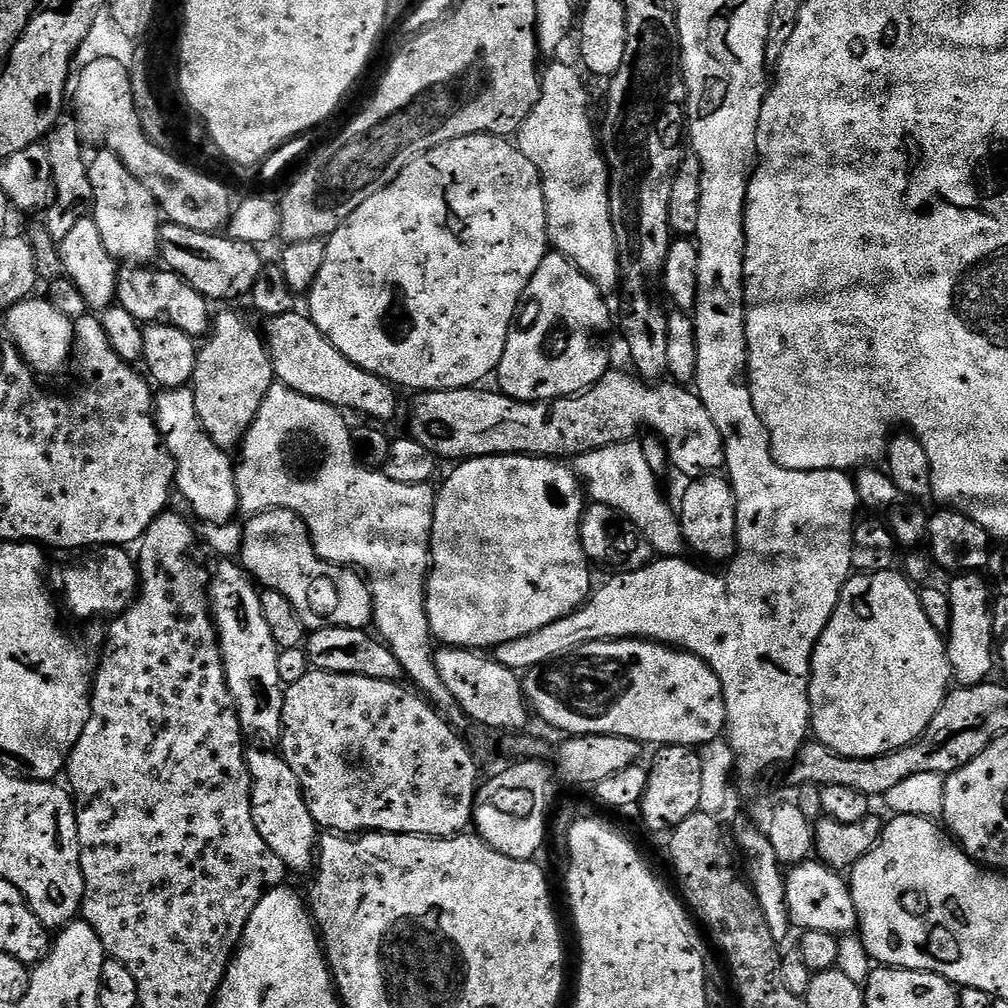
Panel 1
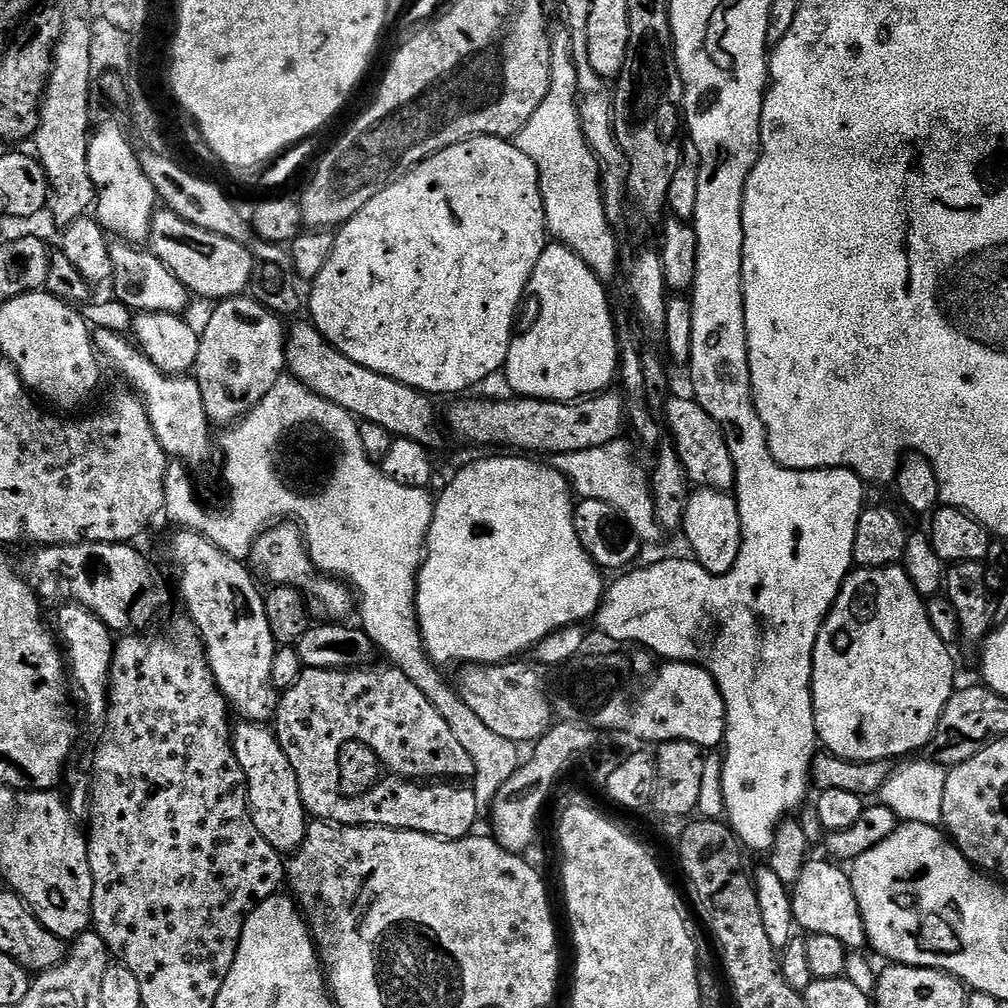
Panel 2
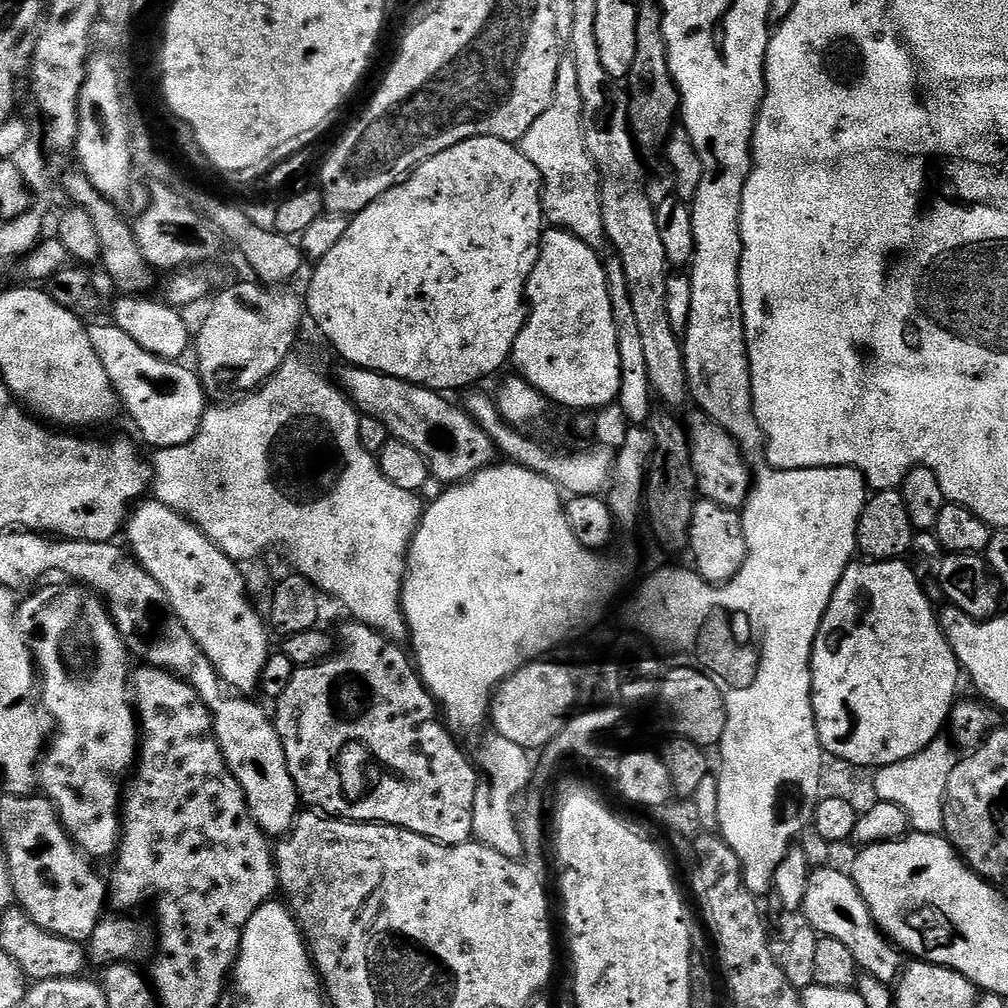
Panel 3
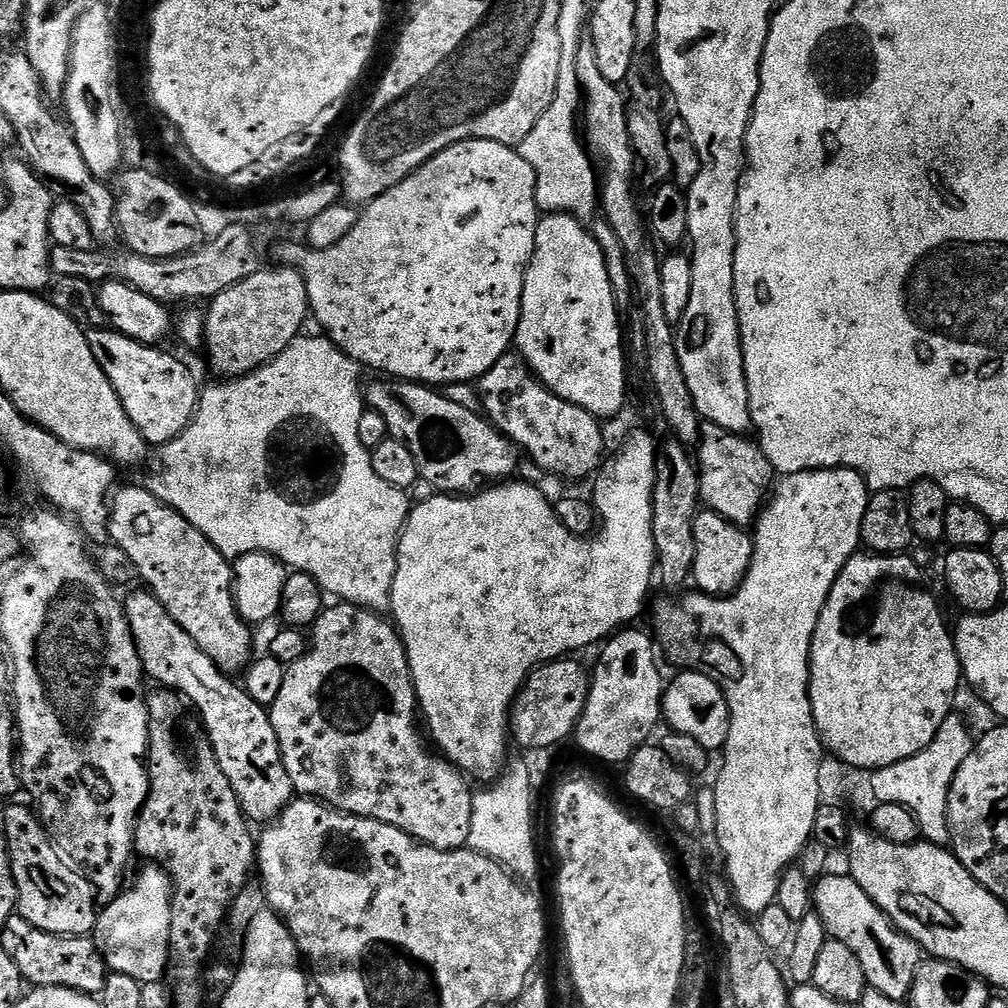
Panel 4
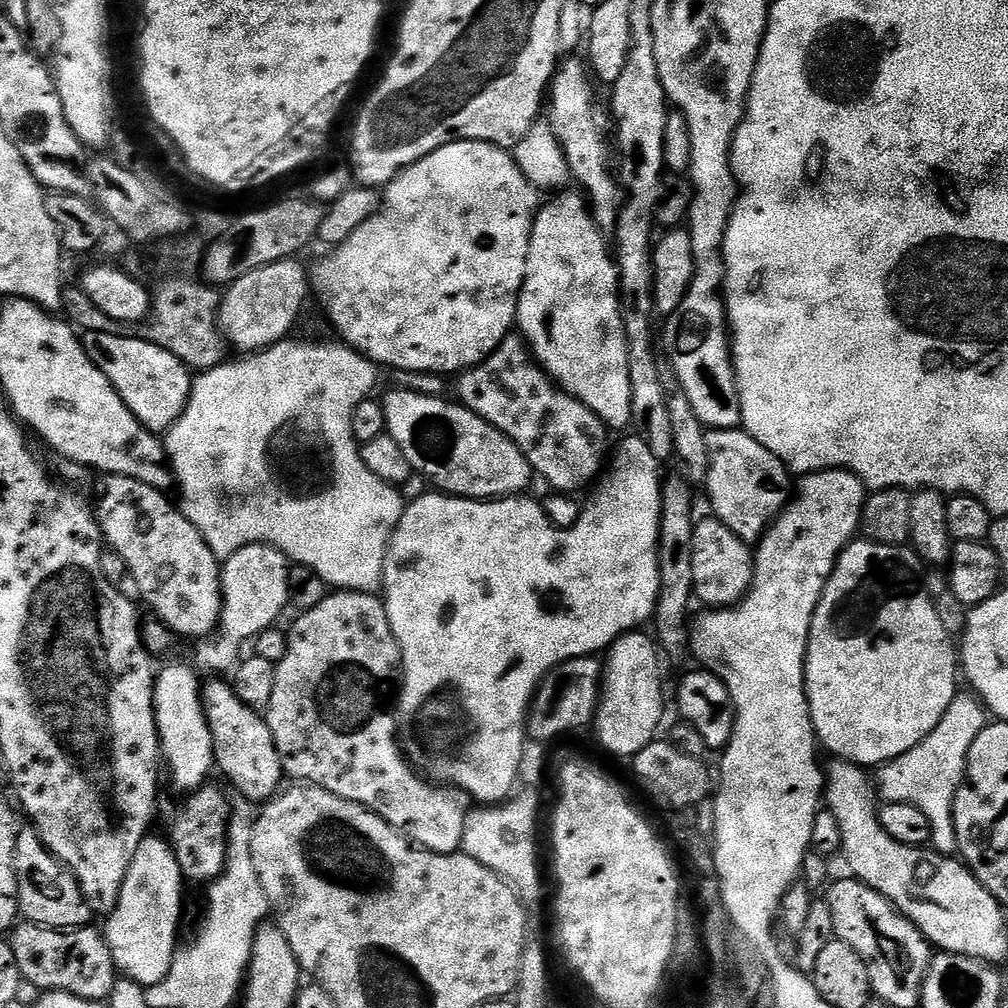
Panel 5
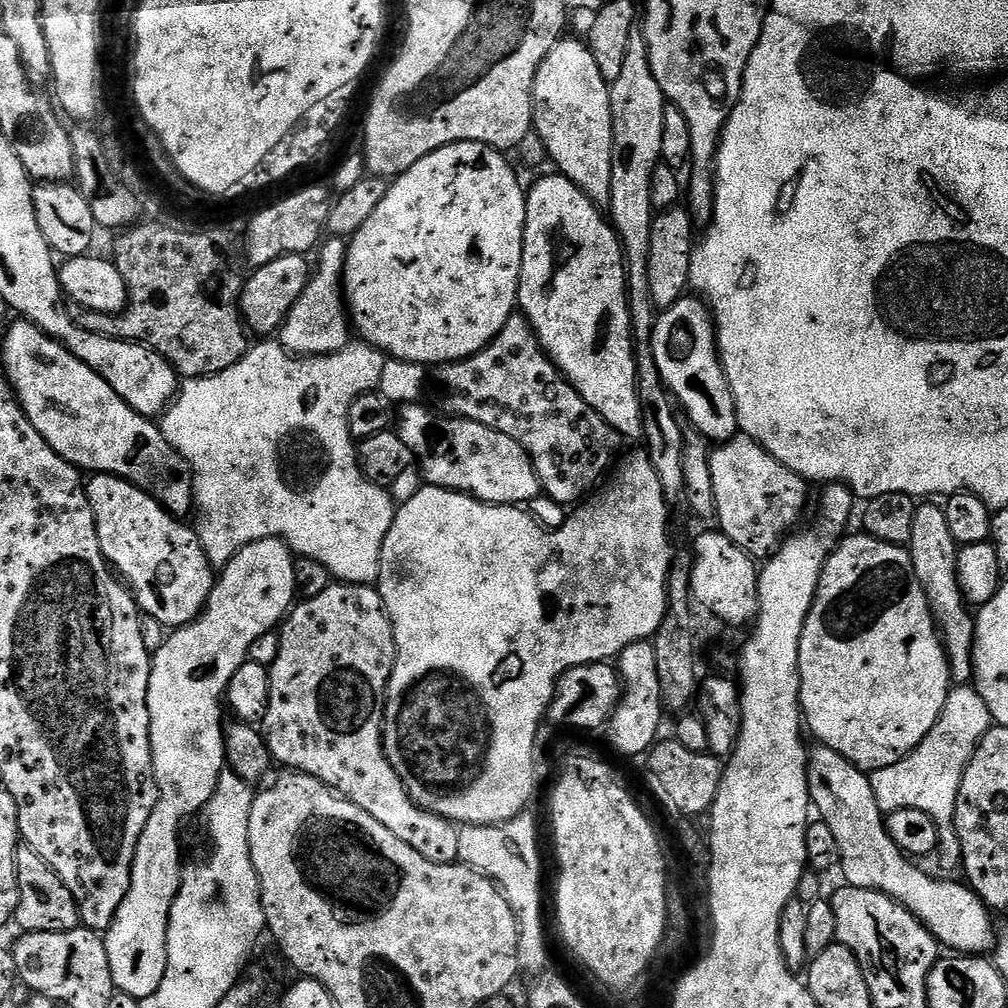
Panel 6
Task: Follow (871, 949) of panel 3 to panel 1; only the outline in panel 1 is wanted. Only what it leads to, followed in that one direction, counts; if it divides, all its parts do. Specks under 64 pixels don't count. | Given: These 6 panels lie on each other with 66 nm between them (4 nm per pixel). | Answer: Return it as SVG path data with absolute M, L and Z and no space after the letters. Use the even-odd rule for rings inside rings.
M809 858L803 864L789 867L786 872L786 911L797 924L797 929L826 930L837 934L852 934L857 931L858 917L854 910L854 898L847 879L819 859Z

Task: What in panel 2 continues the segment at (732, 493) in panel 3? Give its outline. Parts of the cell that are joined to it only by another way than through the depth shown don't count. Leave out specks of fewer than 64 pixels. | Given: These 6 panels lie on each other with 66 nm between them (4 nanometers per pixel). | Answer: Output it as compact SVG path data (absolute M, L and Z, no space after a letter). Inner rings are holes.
M673 395L668 401L666 413L666 428L680 456L685 474L693 485L713 488L719 492L729 491L736 483L736 467L734 458L730 458L724 431L718 422L714 422L714 418L710 418L710 414L706 414L706 410L702 410L696 399L685 396Z

